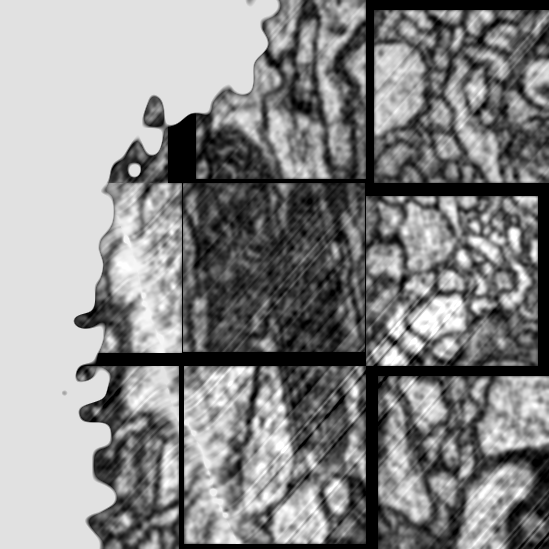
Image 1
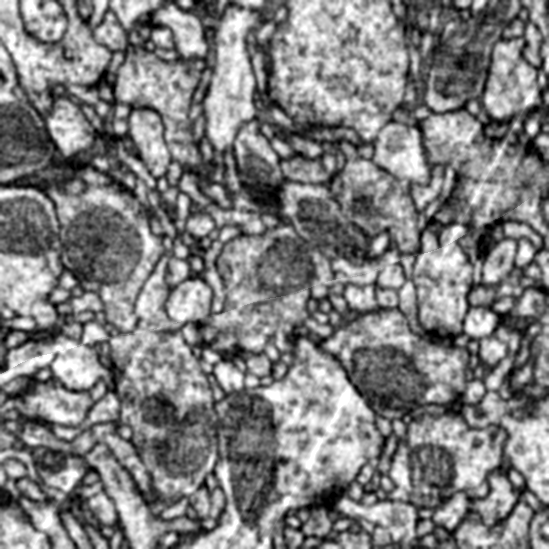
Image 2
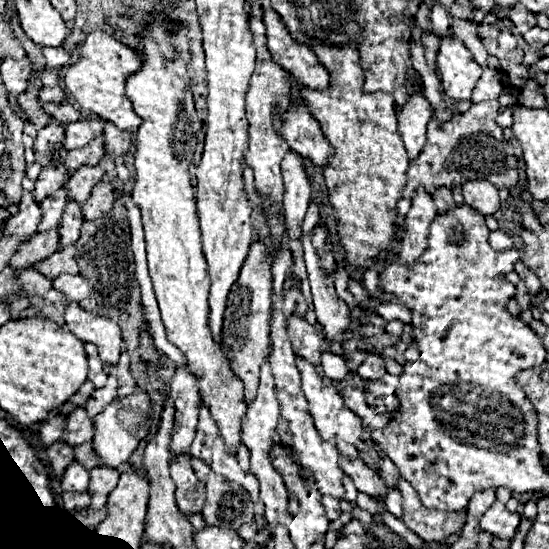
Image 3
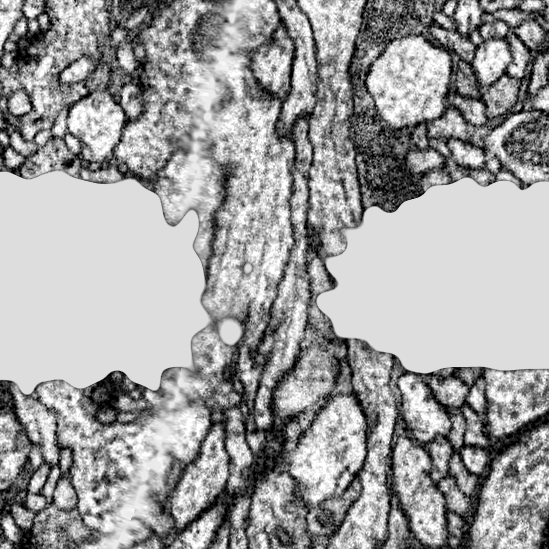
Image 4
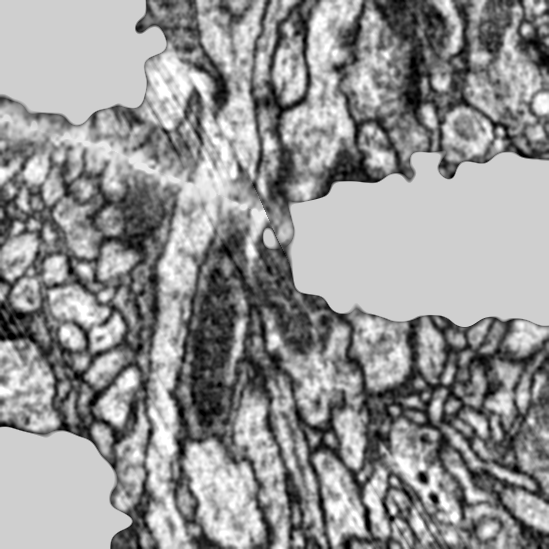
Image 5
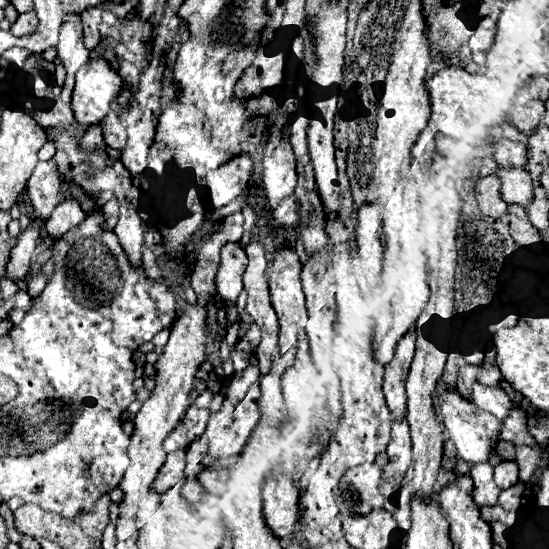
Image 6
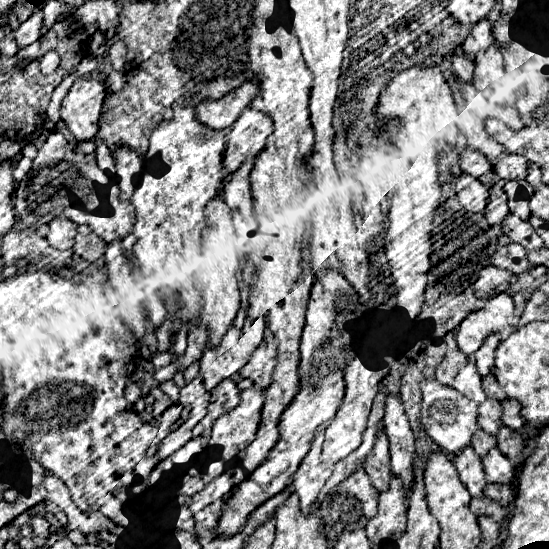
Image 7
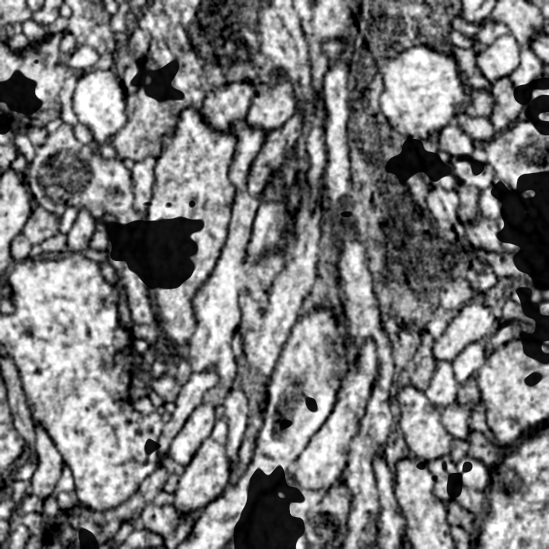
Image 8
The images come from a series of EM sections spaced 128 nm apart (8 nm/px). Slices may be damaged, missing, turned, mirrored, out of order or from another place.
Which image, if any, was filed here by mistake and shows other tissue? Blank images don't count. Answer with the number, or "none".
2

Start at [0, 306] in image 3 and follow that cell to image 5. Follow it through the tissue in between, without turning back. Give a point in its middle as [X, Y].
[16, 255]

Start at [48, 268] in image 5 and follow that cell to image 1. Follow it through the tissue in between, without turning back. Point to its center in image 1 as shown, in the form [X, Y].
[449, 280]

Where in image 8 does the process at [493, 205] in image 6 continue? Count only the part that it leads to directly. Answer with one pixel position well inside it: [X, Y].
[444, 202]

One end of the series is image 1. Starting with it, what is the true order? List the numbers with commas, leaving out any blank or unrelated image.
1, 5, 4, 8, 7, 3, 6

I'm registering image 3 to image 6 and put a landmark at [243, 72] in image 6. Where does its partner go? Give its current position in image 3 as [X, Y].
[300, 38]

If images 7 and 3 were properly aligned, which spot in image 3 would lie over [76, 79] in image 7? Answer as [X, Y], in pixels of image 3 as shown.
[466, 50]

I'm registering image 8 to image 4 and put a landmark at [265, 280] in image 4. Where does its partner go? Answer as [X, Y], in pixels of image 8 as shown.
[263, 290]

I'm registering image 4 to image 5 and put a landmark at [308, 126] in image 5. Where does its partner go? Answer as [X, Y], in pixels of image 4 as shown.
[257, 103]

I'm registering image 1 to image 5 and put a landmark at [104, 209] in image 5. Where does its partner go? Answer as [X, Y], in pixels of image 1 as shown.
[415, 225]

